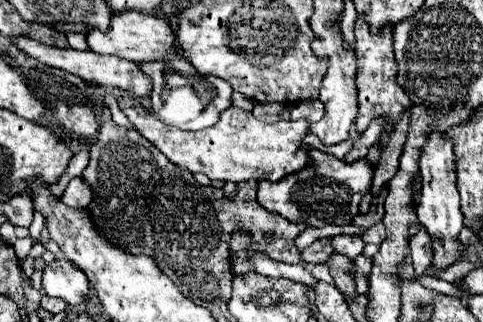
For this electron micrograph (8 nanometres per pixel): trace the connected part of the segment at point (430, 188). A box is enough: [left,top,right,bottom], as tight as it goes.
[416,133,464,271]

